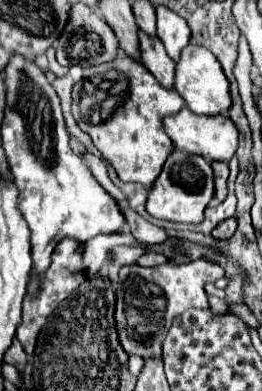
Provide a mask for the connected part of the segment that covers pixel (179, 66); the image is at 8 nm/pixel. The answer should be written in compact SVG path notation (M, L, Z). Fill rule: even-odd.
M188 43L186 49L182 49L180 61L176 63L176 75L174 75L174 89L182 95L186 105L196 115L214 115L214 113L226 113L230 107L230 85L226 75L222 73L222 67L218 65L218 59L200 45Z

